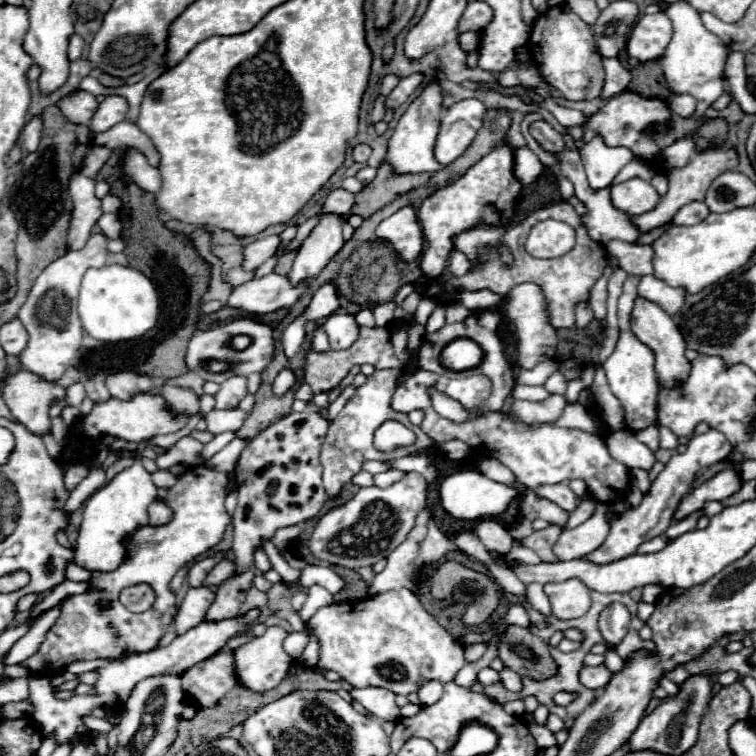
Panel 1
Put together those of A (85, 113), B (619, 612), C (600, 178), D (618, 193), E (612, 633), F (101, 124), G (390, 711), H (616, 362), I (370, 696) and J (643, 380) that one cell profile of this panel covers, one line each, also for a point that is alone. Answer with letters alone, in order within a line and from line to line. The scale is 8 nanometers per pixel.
A
B E
C
D
F
G I
H J

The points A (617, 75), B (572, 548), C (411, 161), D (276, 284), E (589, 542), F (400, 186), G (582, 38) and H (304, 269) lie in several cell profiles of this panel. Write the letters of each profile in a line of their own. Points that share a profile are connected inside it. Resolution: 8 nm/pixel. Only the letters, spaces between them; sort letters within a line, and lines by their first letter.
A
B E
C
D
F
G
H

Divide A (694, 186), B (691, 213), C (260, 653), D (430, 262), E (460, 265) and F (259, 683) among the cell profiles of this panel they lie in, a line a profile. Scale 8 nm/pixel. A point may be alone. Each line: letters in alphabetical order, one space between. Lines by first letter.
A
B
C F
D
E

